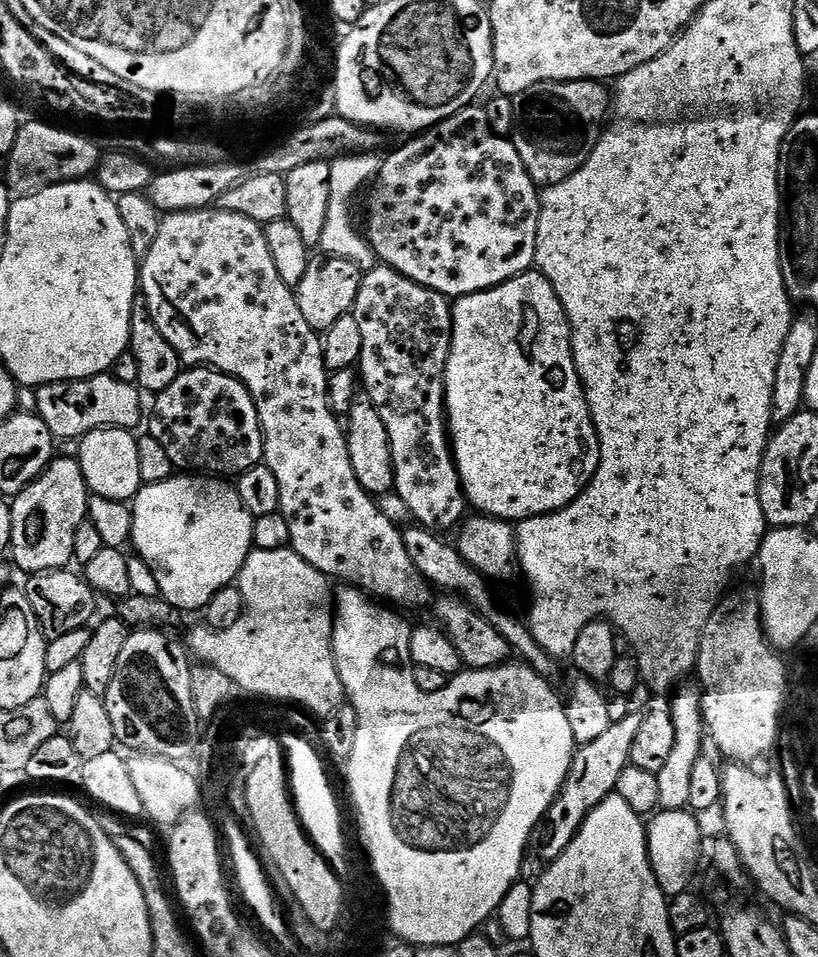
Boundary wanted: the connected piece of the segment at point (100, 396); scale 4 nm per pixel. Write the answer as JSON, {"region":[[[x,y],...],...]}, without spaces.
{"region":[[[111,374],[91,376],[85,380],[69,380],[66,384],[41,384],[36,389],[35,415],[50,426],[50,434],[57,440],[79,441],[80,437],[99,428],[141,427],[140,396],[142,392],[135,384],[119,381]]]}

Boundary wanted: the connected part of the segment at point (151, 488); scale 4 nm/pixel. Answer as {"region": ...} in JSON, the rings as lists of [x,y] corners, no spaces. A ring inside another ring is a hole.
{"region":[[[174,474],[167,482],[146,484],[131,501],[132,538],[135,555],[150,566],[160,587],[160,596],[174,610],[199,613],[218,594],[239,577],[252,547],[252,522],[254,517],[242,506],[235,487],[228,482],[214,482],[203,474]]]}

